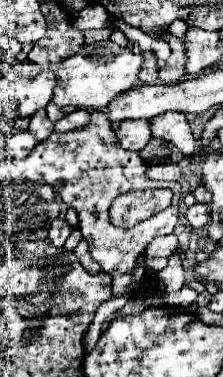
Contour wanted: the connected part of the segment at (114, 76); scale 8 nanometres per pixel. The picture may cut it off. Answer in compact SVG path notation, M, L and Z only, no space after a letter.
M109 40L89 44L89 46L81 48L81 52L65 58L57 68L53 68L55 78L57 78L57 86L53 90L53 102L59 108L81 106L87 110L101 110L101 108L109 106L109 102L115 96L119 96L139 84L137 74L141 70L141 62L143 62L143 56L137 56L131 50L121 48L121 50L113 52Z

